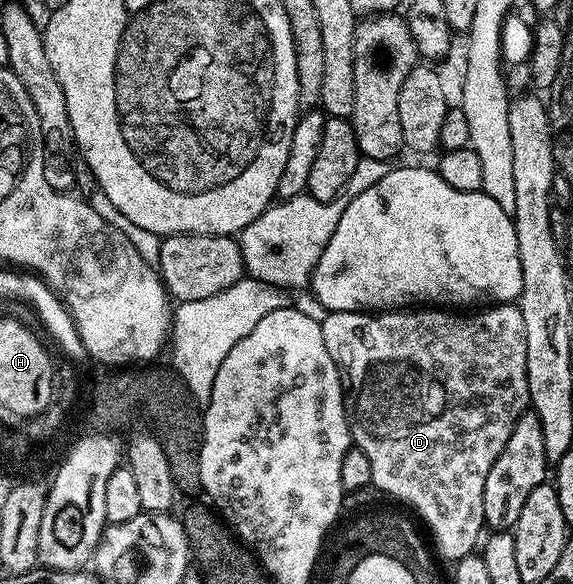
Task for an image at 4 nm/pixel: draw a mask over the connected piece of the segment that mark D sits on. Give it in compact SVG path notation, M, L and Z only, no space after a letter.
M515 303L487 305L470 313L456 313L451 309L400 309L382 313L366 311L333 311L321 319L325 349L339 370L343 383L343 406L347 409L347 424L351 427L351 442L369 457L371 482L374 490L384 491L395 499L400 499L407 507L412 507L427 522L431 535L435 538L434 550L450 561L458 561L472 554L480 546L485 531L483 522L483 498L485 497L485 477L493 469L493 461L501 457L513 425L529 407L529 381L527 380L527 358L525 357L525 317Z

